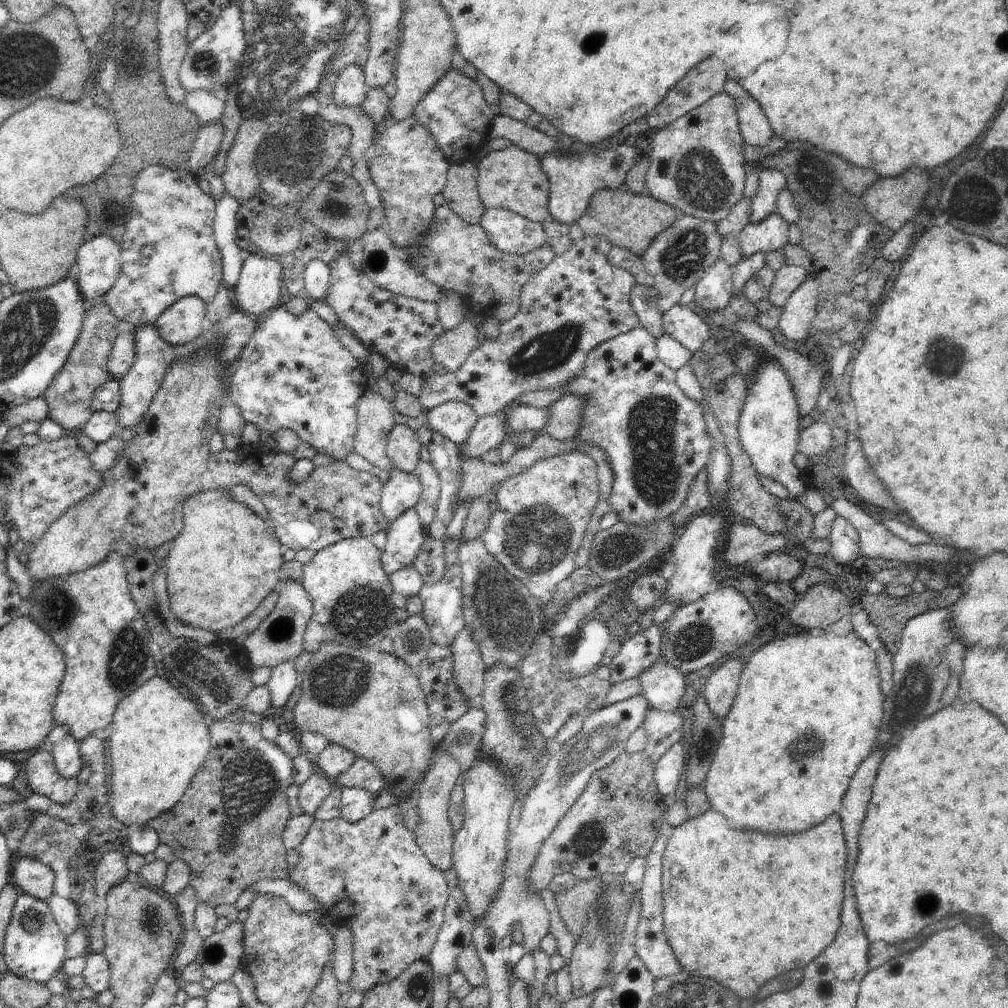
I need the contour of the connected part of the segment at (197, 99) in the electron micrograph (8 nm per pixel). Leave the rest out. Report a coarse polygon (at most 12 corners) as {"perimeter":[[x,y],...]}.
{"perimeter":[[204,89],[187,92],[185,104],[200,127],[218,123],[224,101]]}

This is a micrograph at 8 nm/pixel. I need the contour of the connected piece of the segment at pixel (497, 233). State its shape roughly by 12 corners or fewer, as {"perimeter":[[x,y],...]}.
{"perimeter":[[487,208],[478,225],[496,248],[530,254],[548,240],[541,222]]}

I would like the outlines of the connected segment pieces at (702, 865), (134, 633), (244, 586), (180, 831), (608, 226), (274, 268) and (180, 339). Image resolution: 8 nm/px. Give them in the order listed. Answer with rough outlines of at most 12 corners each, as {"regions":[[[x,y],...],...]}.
{"regions":[[[710,808],[663,854],[690,977],[754,1000],[840,926],[838,813],[806,834]],[[125,559],[33,586],[80,743],[155,675]],[[228,488],[185,500],[176,618],[218,634],[281,580],[283,547]],[[260,725],[210,752],[147,825],[200,903],[287,879],[293,760]],[[599,190],[578,226],[642,256],[679,216],[652,195]],[[250,253],[235,286],[240,312],[261,318],[282,286],[277,258]],[[199,296],[165,308],[153,323],[173,345],[198,338],[208,326]]]}

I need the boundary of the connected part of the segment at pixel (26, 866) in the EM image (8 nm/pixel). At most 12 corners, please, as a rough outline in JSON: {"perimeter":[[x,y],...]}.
{"perimeter":[[30,857],[12,860],[11,882],[46,901],[54,894],[50,865]]}

